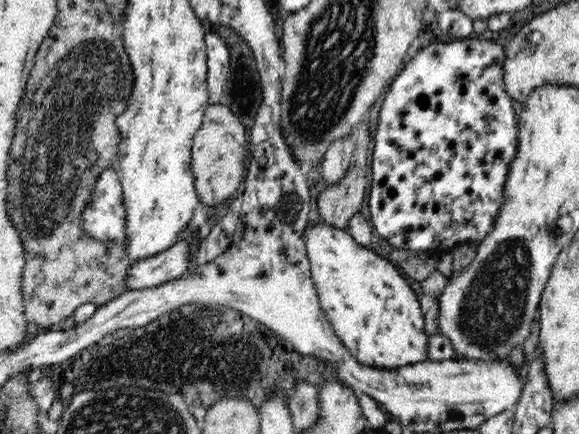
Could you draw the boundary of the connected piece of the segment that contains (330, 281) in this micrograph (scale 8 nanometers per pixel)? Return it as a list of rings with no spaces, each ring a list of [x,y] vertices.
[[[316,225],[310,230],[307,229],[304,237],[321,308],[335,333],[362,366],[378,370],[396,370],[429,360],[428,340],[431,335],[424,325],[427,316],[422,311],[420,296],[402,278],[394,265],[371,248],[358,244],[346,229]]]

